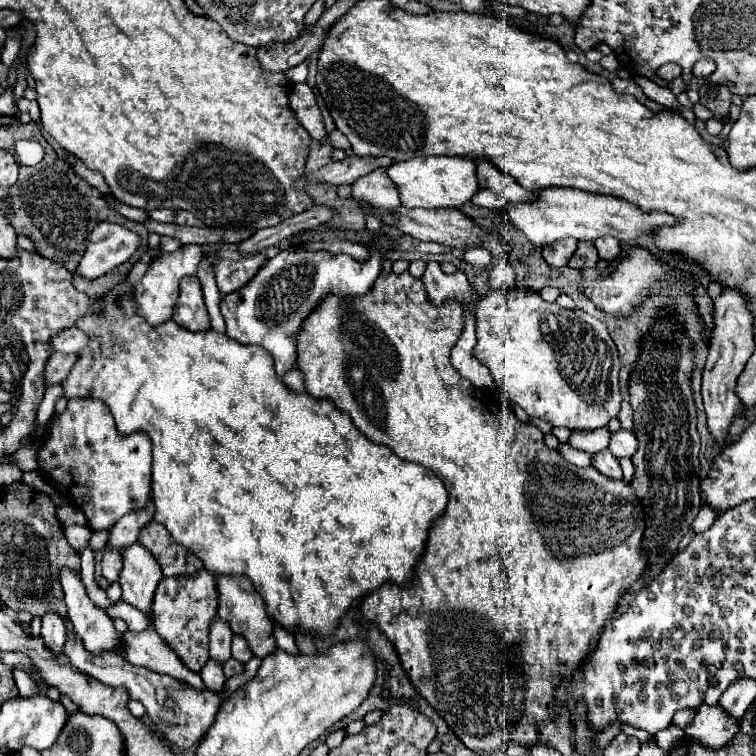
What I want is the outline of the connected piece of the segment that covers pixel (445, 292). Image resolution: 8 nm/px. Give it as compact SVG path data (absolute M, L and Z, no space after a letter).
M428 263L426 273L422 275L424 287L428 291L428 301L434 307L442 307L444 301L456 301L462 305L464 313L464 329L456 345L476 345L476 333L474 333L474 303L480 299L476 289L470 285L464 273L444 275L438 263Z

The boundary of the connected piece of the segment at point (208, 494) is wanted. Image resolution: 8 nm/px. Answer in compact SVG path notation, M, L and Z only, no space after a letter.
M122 281L120 287L114 287L110 295L102 297L102 313L98 317L90 315L88 319L80 319L76 323L82 331L90 335L90 343L86 349L80 351L80 361L76 367L72 367L70 375L64 385L64 397L92 397L104 401L116 421L116 427L122 435L132 431L146 431L152 439L152 501L156 505L154 519L162 523L172 539L186 547L192 555L202 559L204 569L212 575L246 575L256 591L266 601L266 611L270 619L280 623L290 633L308 633L316 637L330 637L336 633L342 617L352 607L356 599L366 597L368 593L376 591L384 583L394 585L406 585L412 581L416 563L424 555L428 533L432 523L446 513L448 505L448 491L432 471L428 471L424 465L416 465L412 461L404 461L398 455L394 455L388 447L368 441L354 425L346 411L340 411L334 407L328 399L314 399L308 393L294 393L290 391L280 377L276 375L272 367L272 357L256 345L240 345L234 339L228 339L226 335L216 335L214 331L202 331L202 333L190 333L182 327L176 327L176 323L168 321L160 327L150 327L136 315L134 297L128 281Z

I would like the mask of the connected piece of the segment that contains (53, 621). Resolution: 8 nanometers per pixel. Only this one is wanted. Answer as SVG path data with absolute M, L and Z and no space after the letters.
M44 615L42 617L42 639L46 649L52 655L62 655L64 653L64 643L66 643L66 625L58 615Z

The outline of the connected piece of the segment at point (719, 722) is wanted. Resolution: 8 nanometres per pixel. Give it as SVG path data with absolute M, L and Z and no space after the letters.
M700 707L694 721L684 729L686 737L706 749L726 749L738 733L738 723L720 711L720 707Z

